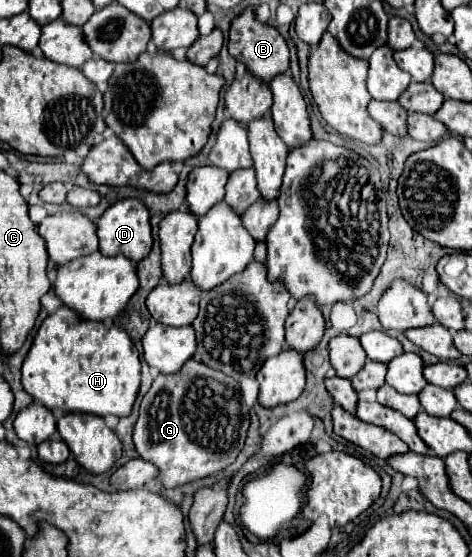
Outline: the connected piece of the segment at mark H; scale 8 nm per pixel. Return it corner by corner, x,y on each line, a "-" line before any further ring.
62,305
52,315
48,315
36,337
34,343
22,363
22,383
24,389
36,397
44,407
60,407
64,411
84,411
92,415
116,415
126,417
136,401
138,387
140,387
140,361
130,335
120,329
118,325
106,325
102,321
88,321
82,319
76,311

